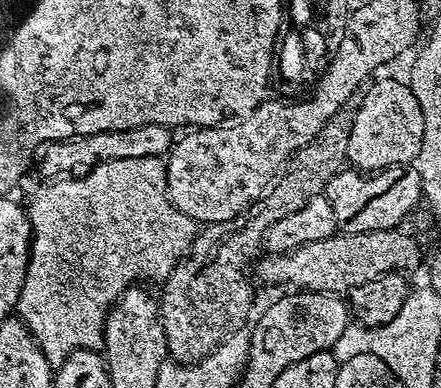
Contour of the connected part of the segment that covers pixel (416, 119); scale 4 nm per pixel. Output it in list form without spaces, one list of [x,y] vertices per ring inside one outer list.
[[[380,78],[363,93],[365,96],[346,140],[347,163],[361,173],[374,174],[396,164],[413,163],[420,151],[425,128],[421,106],[411,85],[400,80]]]

